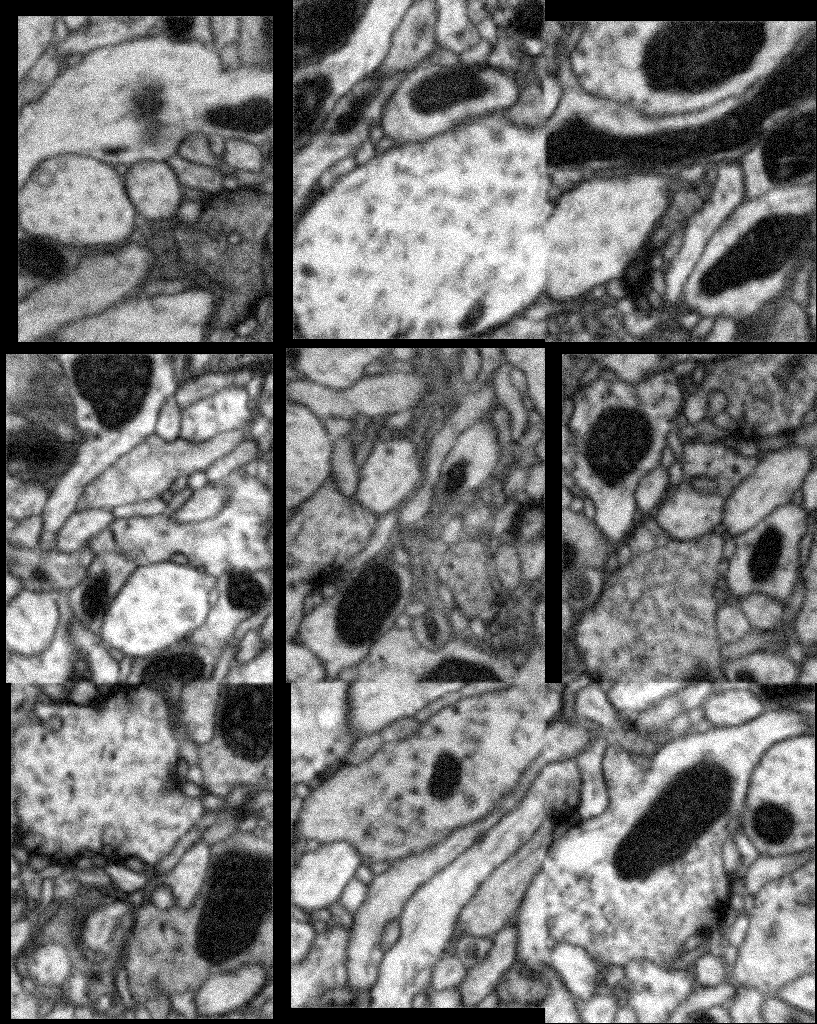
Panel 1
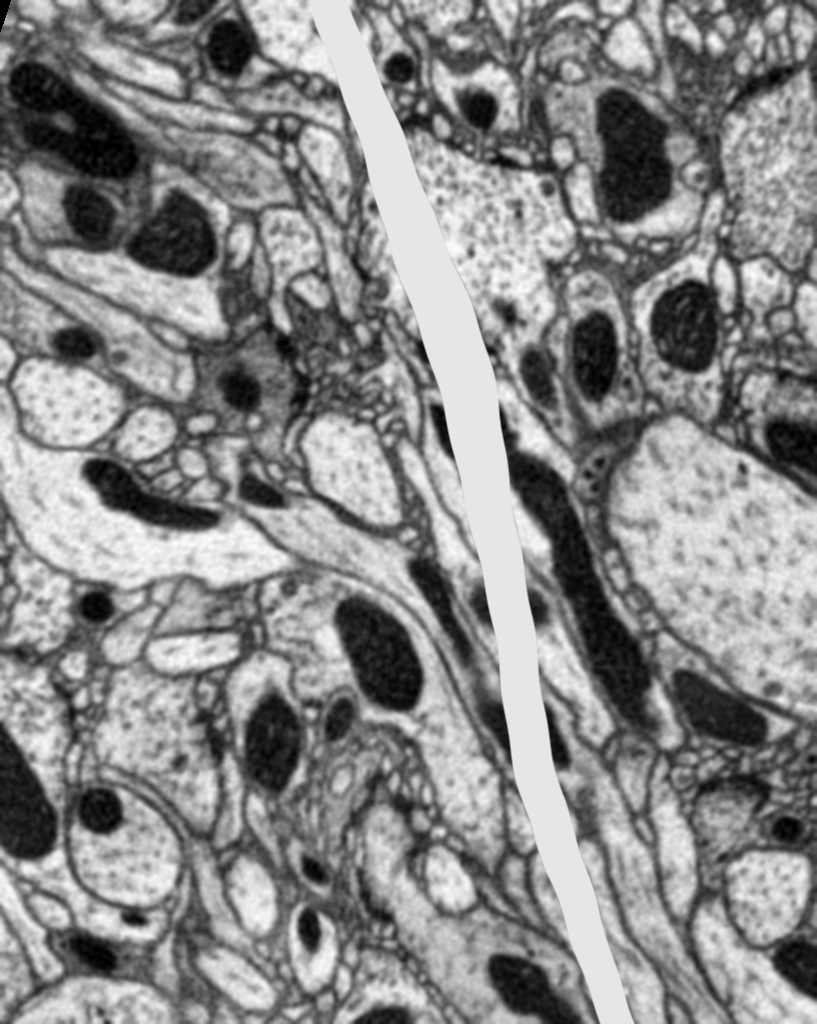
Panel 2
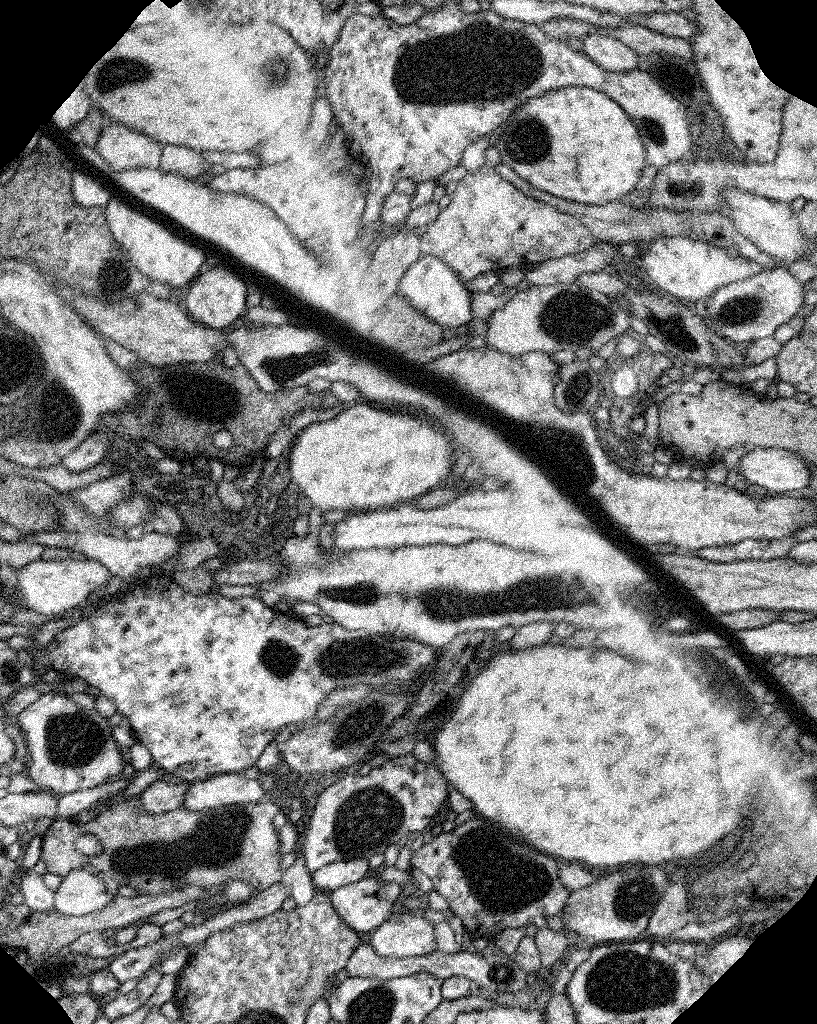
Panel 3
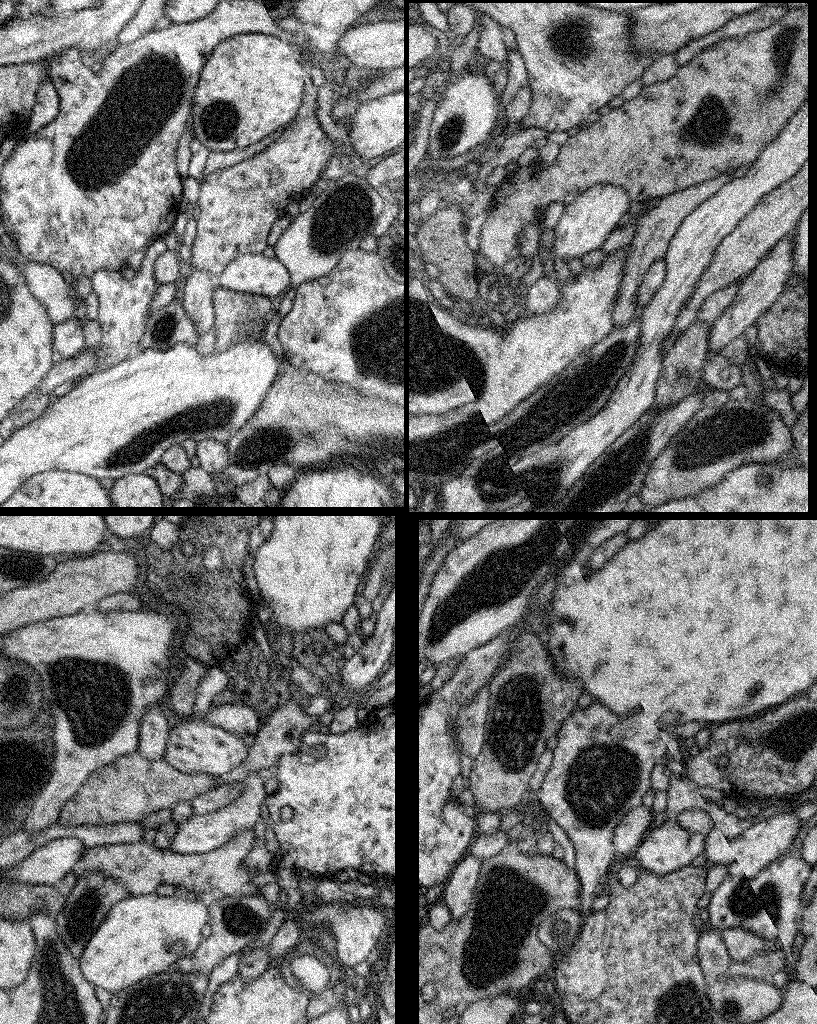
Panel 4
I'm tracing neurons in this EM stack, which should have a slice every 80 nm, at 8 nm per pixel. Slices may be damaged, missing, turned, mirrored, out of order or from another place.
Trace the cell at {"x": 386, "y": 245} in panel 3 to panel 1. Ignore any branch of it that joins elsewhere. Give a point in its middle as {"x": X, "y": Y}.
{"x": 744, "y": 1013}

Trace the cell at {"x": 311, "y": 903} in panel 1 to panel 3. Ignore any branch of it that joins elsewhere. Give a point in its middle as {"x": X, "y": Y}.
{"x": 780, "y": 470}

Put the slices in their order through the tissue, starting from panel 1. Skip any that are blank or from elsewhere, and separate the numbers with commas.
1, 4, 2, 3

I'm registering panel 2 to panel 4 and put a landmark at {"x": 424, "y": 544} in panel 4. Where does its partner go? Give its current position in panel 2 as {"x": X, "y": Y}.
{"x": 418, "y": 499}

